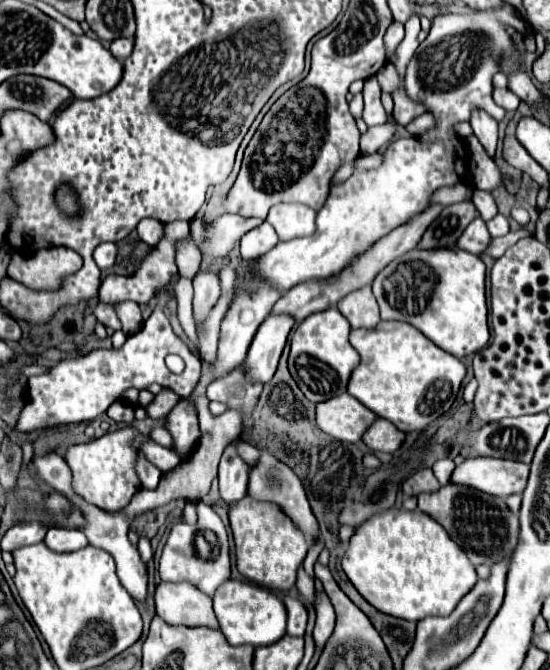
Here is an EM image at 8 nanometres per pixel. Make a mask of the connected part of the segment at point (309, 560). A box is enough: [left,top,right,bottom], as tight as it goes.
[304,540,324,578]

